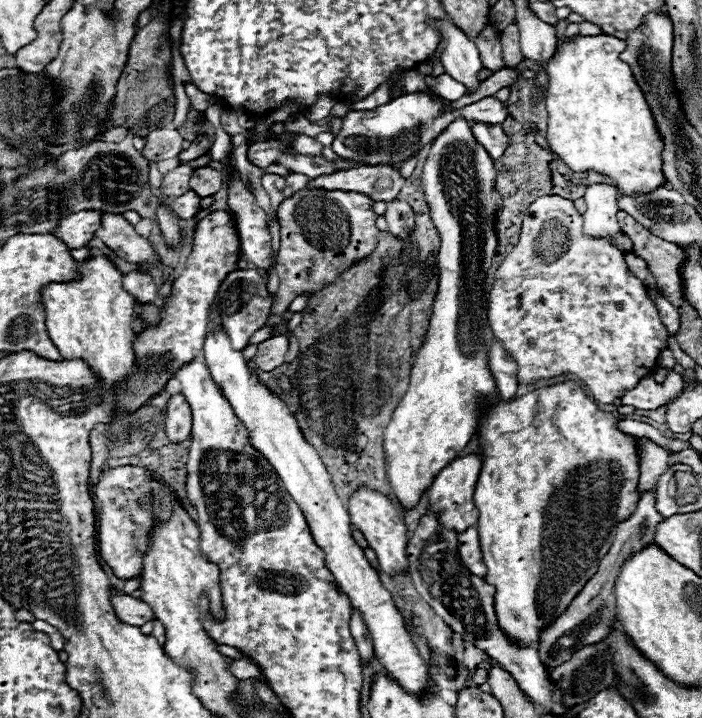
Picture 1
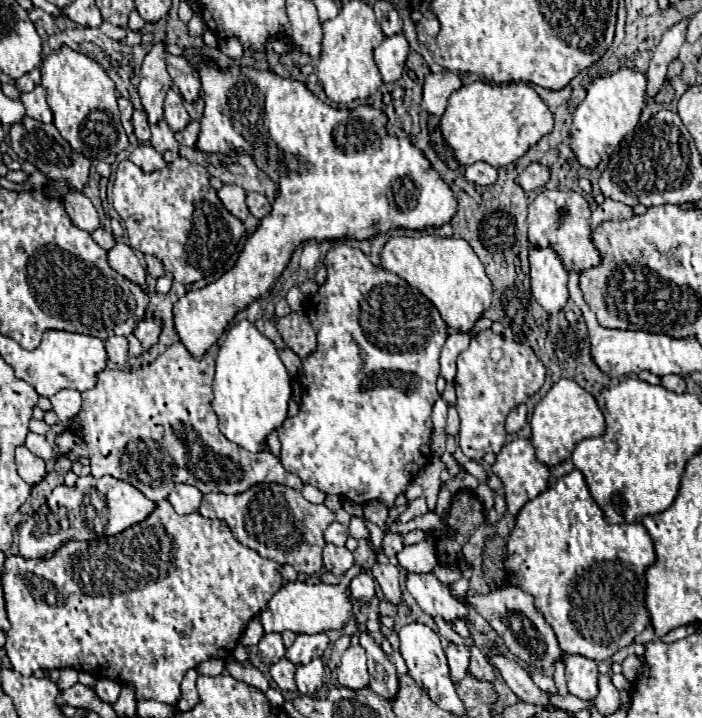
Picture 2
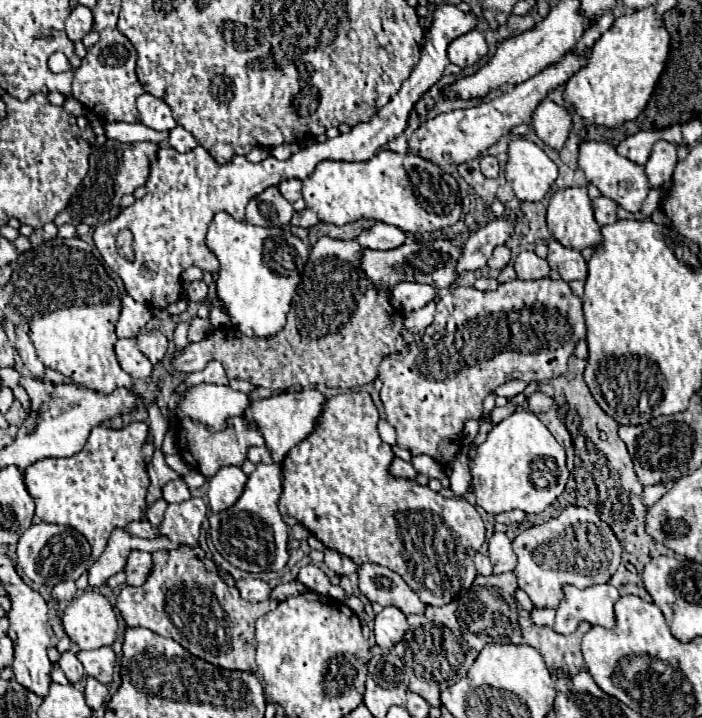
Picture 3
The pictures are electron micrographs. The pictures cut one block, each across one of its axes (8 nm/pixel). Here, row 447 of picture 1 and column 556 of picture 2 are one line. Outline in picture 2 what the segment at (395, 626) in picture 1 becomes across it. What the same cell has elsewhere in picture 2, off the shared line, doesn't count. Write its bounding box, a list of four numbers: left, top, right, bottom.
[530,248,568,314]

